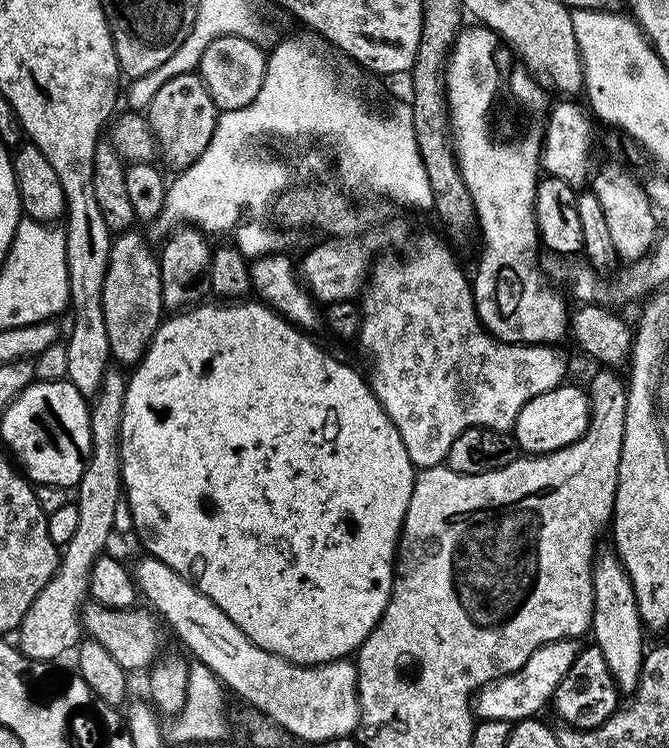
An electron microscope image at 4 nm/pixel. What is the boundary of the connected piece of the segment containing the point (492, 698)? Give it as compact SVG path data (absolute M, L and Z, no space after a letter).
M575 639L555 640L549 644L544 644L517 672L512 672L508 676L503 676L500 680L495 680L493 684L487 684L480 689L474 697L474 712L480 720L507 720L515 722L526 720L537 715L540 707L547 705L551 701L552 695L556 692L558 682L566 678L566 670L574 666L574 658L580 653L581 645Z

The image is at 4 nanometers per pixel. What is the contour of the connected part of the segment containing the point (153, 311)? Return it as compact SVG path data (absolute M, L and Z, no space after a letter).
M136 231L119 233L113 239L106 282L102 286L102 318L106 318L112 360L120 366L139 364L166 316L157 253L154 248L152 252L147 238Z

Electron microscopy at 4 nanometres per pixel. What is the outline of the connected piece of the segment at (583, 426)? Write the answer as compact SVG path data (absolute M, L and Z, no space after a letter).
M565 382L554 390L546 390L546 394L538 394L538 398L530 398L530 402L518 410L518 418L511 426L510 435L515 438L516 447L521 453L545 456L547 452L562 450L578 442L578 438L586 434L589 418L587 391Z

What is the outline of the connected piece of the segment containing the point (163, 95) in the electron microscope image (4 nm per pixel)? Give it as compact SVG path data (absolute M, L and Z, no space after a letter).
M196 72L178 74L178 78L170 78L154 94L148 104L146 115L156 135L159 155L175 170L188 168L198 158L202 158L202 150L210 146L210 138L214 138L218 109L214 98L210 98L210 90L206 90L203 78Z

